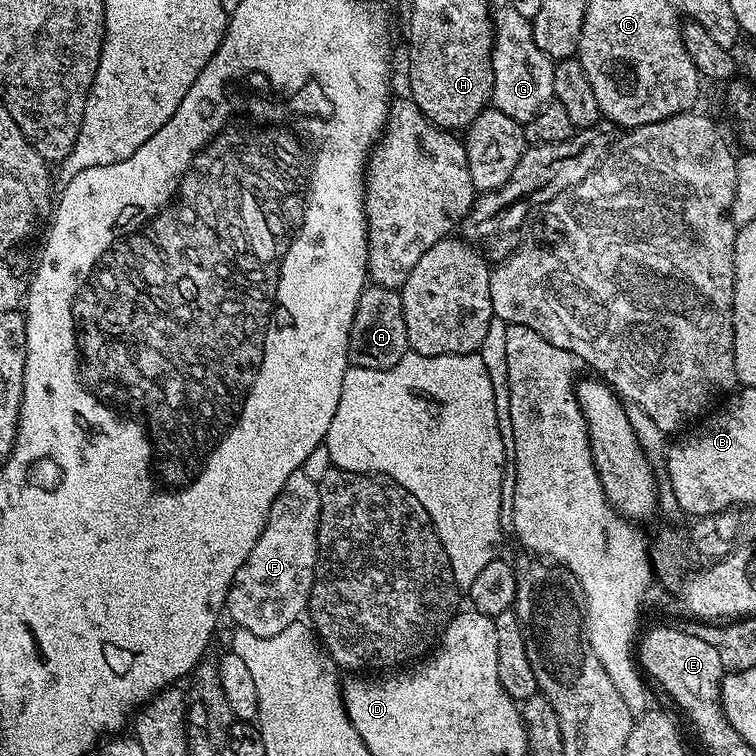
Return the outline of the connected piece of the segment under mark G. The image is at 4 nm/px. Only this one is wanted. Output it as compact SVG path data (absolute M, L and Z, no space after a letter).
M512 7L499 9L494 16L492 69L494 90L491 103L502 114L527 122L535 118L548 104L553 103L554 61L542 50L538 50L538 42L534 42L531 19L522 17Z

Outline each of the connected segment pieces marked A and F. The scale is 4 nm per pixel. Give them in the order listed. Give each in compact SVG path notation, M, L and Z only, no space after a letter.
M369 283L358 298L354 322L348 330L348 358L357 368L386 370L409 351L402 298L395 288Z
M303 470L290 474L290 478L286 478L286 482L282 486L278 498L274 498L274 502L270 506L266 526L262 530L258 542L254 542L254 550L250 550L246 562L242 562L238 574L234 574L234 582L228 591L226 616L233 620L236 628L250 630L250 634L270 636L278 630L286 630L286 626L297 623L305 615L316 569L319 521L319 483L306 478Z

